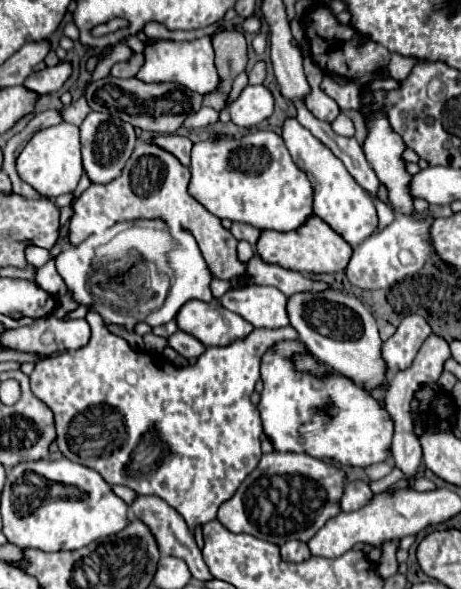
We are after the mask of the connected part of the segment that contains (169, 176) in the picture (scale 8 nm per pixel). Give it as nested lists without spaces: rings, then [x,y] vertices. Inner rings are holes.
[[[137,141],[137,147],[125,165],[125,171],[107,185],[91,185],[75,203],[73,217],[69,223],[69,243],[75,247],[85,241],[93,227],[99,225],[115,225],[117,221],[135,221],[135,219],[161,219],[165,223],[177,223],[185,231],[189,231],[201,255],[217,279],[231,281],[233,277],[243,277],[247,271],[247,263],[237,259],[237,239],[221,225],[221,219],[205,211],[201,203],[197,203],[189,193],[189,169],[173,159],[161,147],[153,147],[153,143]]]

